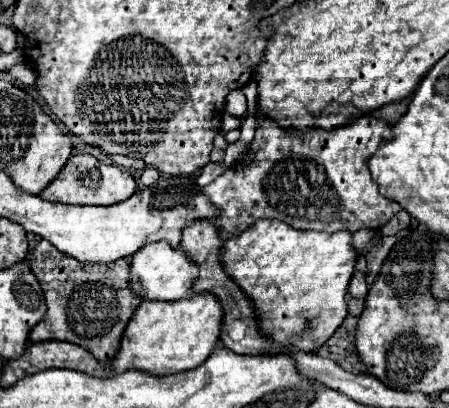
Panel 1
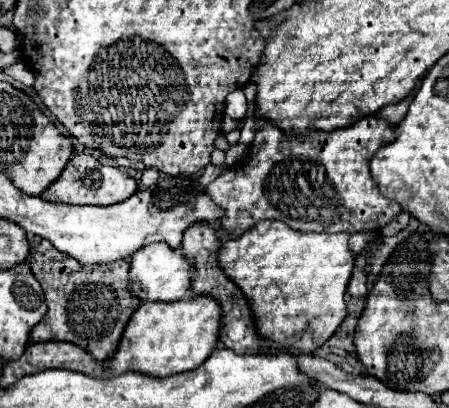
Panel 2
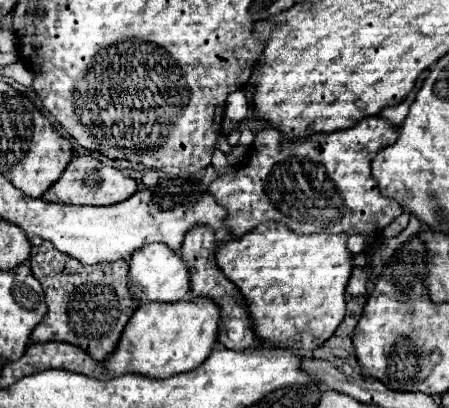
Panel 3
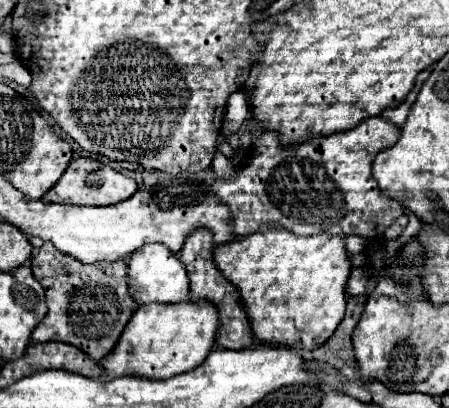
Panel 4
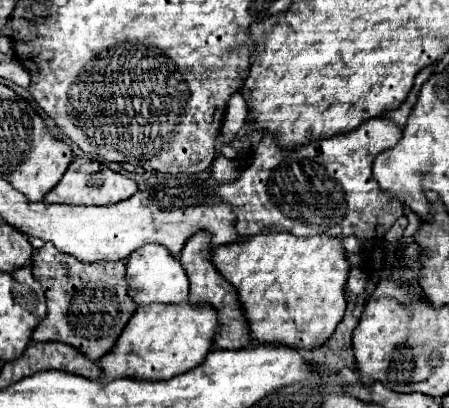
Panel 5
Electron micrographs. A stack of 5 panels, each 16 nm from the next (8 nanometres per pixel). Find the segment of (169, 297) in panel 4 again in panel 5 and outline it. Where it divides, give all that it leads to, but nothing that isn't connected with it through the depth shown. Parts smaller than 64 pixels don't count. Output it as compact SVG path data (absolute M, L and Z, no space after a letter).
M148 244L138 248L126 260L126 280L128 280L128 296L136 304L184 304L188 302L188 276L174 256L158 244Z

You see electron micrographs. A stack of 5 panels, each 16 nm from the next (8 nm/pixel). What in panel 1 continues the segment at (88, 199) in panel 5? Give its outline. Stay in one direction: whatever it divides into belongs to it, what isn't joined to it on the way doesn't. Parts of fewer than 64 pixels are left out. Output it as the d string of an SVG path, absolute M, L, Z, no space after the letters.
M76 154L68 160L66 168L60 172L60 176L54 180L54 184L48 184L48 188L40 194L40 196L52 196L52 200L62 202L62 204L94 204L94 206L110 206L110 204L118 204L126 198L130 198L136 192L136 182L130 174L122 172L116 166L106 166L100 164L98 160L94 160L90 154Z

